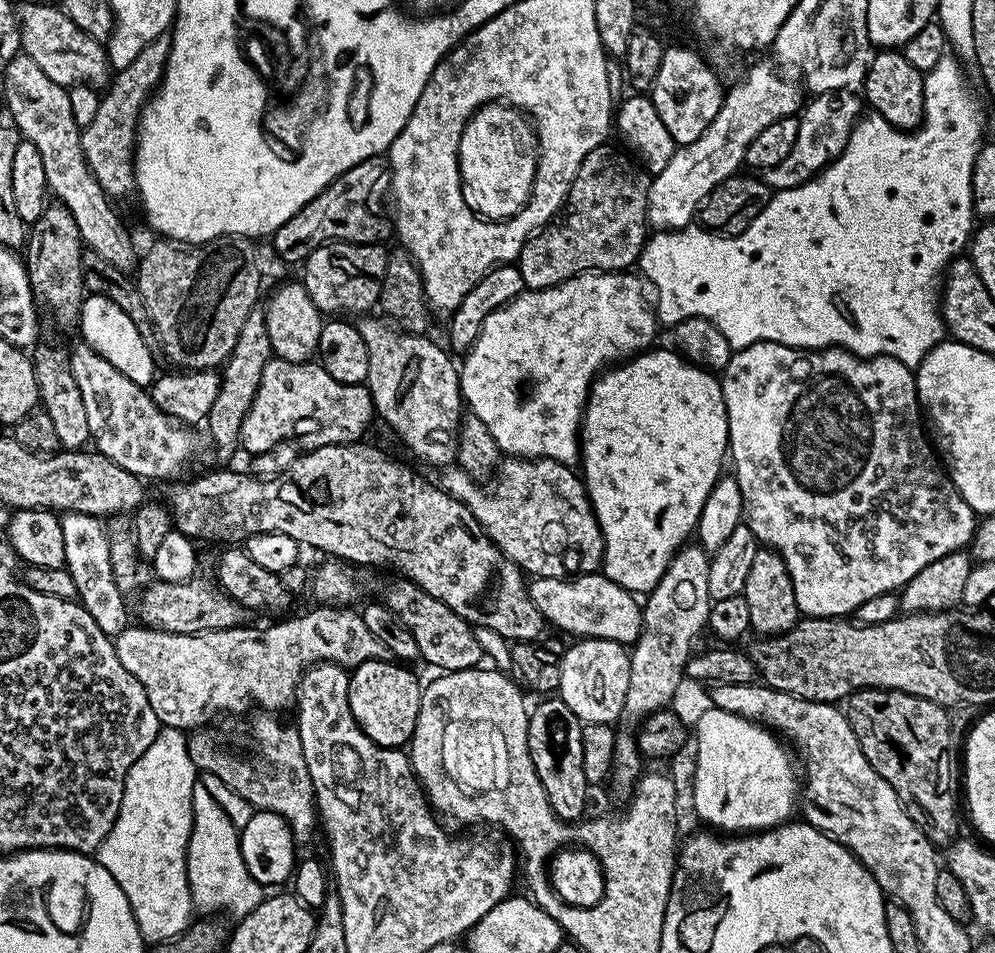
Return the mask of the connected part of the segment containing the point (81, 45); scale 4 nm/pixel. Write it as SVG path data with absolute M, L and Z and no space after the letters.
M52 4L19 5L20 46L23 55L34 58L50 82L58 82L64 88L73 85L91 85L103 89L110 80L110 65L105 45L95 40L90 32L84 32L64 13L63 7Z

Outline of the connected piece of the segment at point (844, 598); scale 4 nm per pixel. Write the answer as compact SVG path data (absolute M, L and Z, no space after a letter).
M759 340L733 351L730 362L722 369L719 381L728 415L730 464L736 467L734 475L742 490L746 522L750 530L754 530L757 541L761 545L773 548L786 562L786 570L794 586L794 598L798 598L798 606L805 617L847 617L855 613L856 608L862 606L867 599L903 589L904 585L910 582L910 578L914 578L918 570L926 570L930 562L938 562L938 558L967 549L971 545L972 535L976 533L978 523L977 513L972 511L972 507L964 501L962 494L954 486L941 457L934 451L930 436L928 441L928 436L924 433L925 421L922 419L920 400L916 397L916 373L898 358L865 358L855 356L846 348L805 350L791 348L778 342Z

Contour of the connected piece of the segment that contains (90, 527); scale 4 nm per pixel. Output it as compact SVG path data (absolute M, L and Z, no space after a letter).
M65 512L60 516L60 522L62 526L62 537L65 538L65 565L70 575L73 576L74 586L78 586L78 602L81 606L84 607L90 614L90 618L94 618L94 622L98 622L98 630L102 630L107 636L111 636L113 638L122 635L124 631L130 626L130 620L128 620L128 612L130 616L130 608L124 605L124 600L126 600L125 593L120 592L118 590L118 586L116 585L116 578L114 576L114 570L111 569L110 564L110 542L108 541L108 530L107 527L97 517L95 516L87 516L86 514L82 514L81 512Z

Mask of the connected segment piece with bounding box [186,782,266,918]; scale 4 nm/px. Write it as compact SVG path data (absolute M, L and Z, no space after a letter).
M201 782L194 786L192 833L186 854L186 874L190 882L193 909L200 914L225 912L231 918L239 918L250 914L250 910L261 904L266 895L262 885L250 878L246 862L242 862L240 833L234 822Z

